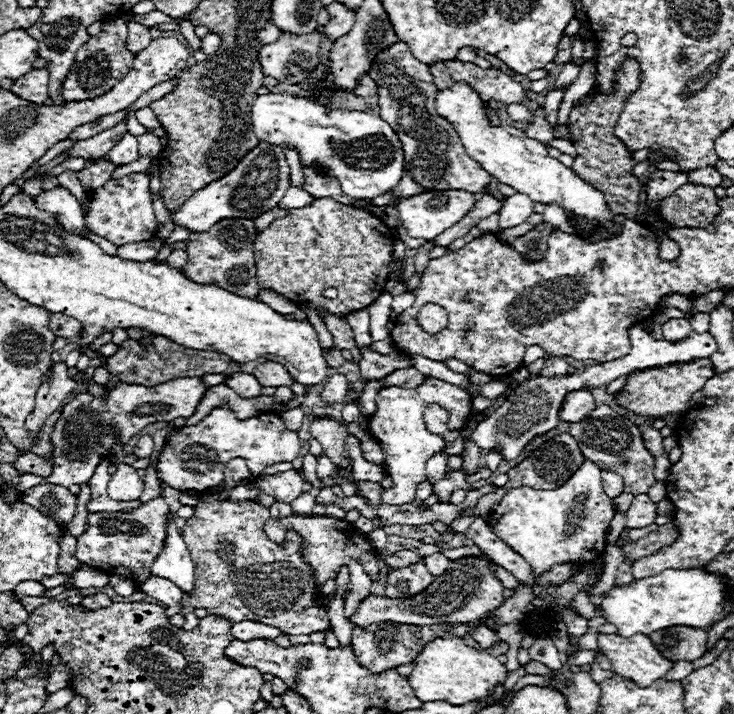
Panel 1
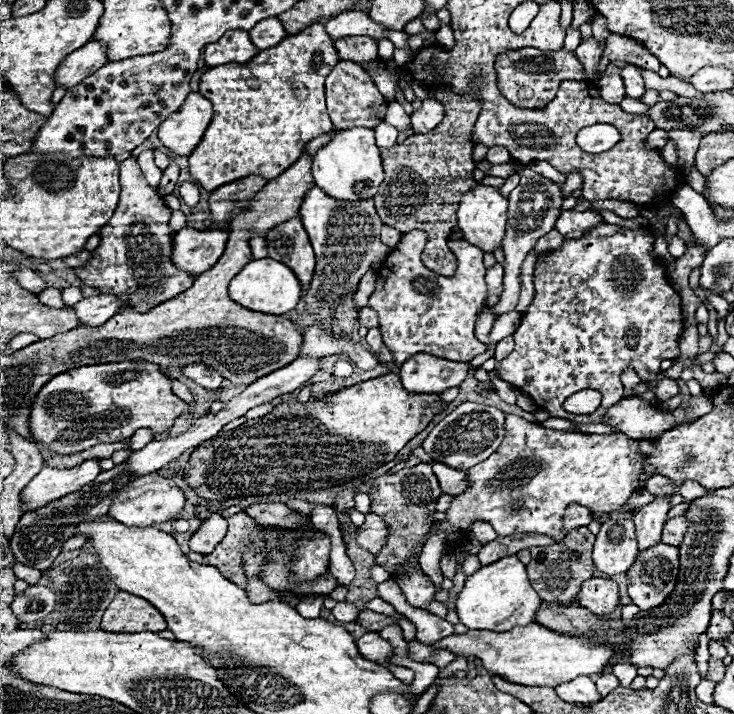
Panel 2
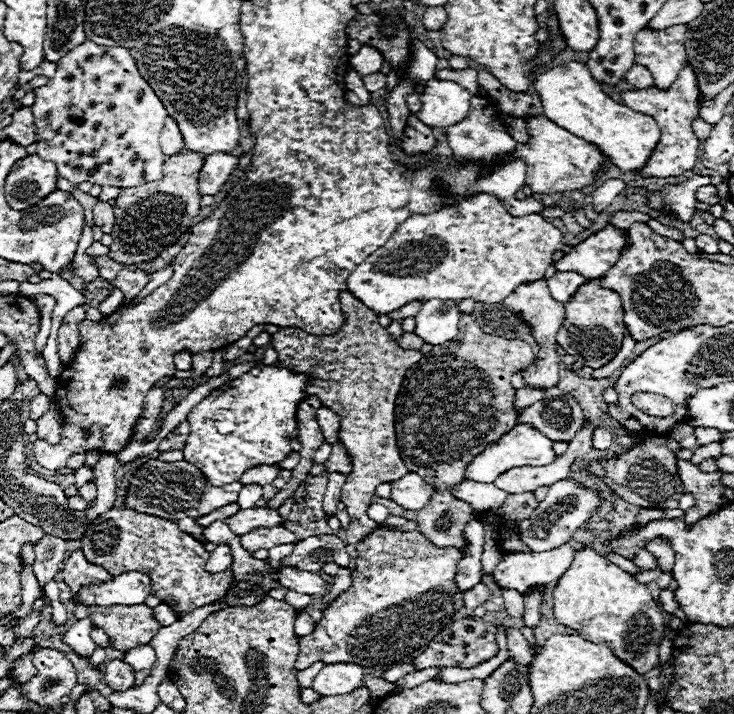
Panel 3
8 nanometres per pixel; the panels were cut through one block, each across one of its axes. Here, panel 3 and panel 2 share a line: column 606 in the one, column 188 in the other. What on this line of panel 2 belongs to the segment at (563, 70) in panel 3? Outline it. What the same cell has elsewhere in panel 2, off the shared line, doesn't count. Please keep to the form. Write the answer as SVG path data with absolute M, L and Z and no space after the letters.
M198 92L188 94L178 112L170 114L166 122L158 126L158 138L164 148L168 148L176 158L190 156L194 146L202 140L210 120L212 120L212 104Z

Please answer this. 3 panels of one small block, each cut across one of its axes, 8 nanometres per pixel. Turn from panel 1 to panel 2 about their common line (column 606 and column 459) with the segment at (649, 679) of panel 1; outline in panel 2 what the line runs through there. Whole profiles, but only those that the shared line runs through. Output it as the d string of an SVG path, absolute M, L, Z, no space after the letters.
M540 624L514 626L514 630L508 630L502 634L486 632L486 630L470 630L466 634L452 634L430 646L450 650L456 658L460 656L480 658L490 676L500 676L508 682L522 684L522 686L548 686L548 688L574 680L576 676L602 674L602 670L606 668L608 660L614 654L614 648L608 644L602 644L602 646L590 644L586 636L584 638L562 636Z

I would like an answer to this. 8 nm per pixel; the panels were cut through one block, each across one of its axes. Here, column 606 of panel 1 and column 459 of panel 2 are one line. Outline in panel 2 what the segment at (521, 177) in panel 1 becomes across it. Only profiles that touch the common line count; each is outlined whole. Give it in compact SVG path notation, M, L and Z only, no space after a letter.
M478 186L466 192L458 208L458 228L462 232L462 238L472 246L482 248L484 252L494 252L496 248L502 246L502 234L506 230L506 218L508 218L506 212L508 212L508 200L496 188Z

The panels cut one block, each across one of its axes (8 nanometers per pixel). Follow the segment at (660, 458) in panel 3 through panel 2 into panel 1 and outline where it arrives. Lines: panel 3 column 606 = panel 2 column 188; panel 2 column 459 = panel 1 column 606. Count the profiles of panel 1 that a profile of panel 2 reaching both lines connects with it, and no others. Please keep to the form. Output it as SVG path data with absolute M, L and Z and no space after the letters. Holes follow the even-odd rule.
M708 358L704 360L696 360L696 362L688 362L688 364L672 364L672 366L662 366L662 368L652 368L652 370L642 370L642 372L634 372L624 388L616 394L616 400L614 396L608 396L606 394L606 388L598 388L592 392L595 406L610 406L612 410L616 410L620 416L626 416L628 412L628 418L634 420L634 426L640 426L646 422L644 416L668 416L668 414L678 414L678 412L684 412L688 406L690 406L690 398L694 392L702 390L702 386L706 384L708 378L714 376L714 370L712 370L712 362ZM616 402L622 406L616 406ZM626 410L628 412L626 412ZM638 414L638 416L634 416Z

